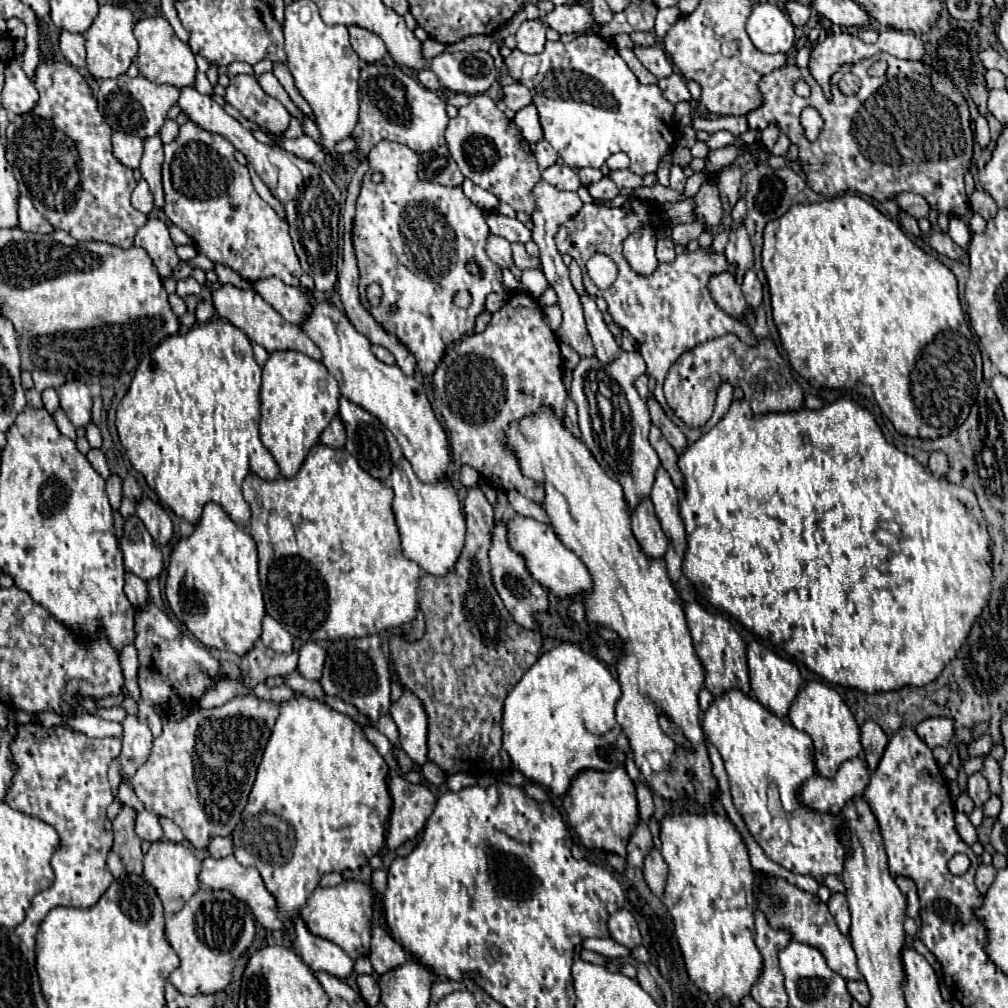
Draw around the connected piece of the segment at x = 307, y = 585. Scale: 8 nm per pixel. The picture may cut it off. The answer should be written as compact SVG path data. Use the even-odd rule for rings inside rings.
M315 444L293 478L273 482L249 474L243 480L243 498L251 506L251 536L259 548L259 578L267 614L293 638L321 642L337 638L363 638L381 630L411 624L417 612L417 582L421 568L407 560L391 510L393 492L369 476L357 460L339 448Z

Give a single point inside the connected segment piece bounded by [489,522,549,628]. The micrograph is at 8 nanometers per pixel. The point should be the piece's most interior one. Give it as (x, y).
(522, 595)

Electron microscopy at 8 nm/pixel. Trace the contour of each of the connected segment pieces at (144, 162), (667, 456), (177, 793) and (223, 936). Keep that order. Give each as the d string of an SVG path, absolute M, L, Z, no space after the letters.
M155 134L151 138L145 138L145 154L141 158L141 174L153 192L155 208L163 206L161 164L163 164L163 142L161 142L159 134Z
M651 426L649 442L651 442L651 446L655 448L655 452L657 452L657 456L659 456L661 466L669 472L675 488L681 492L681 490L683 490L683 476L681 476L679 466L677 466L677 454L675 454L675 450L667 444L667 440L663 438L663 434L659 432L657 426Z
M239 696L239 698L233 698L229 702L225 702L223 706L219 708L211 708L211 710L193 710L185 720L173 724L173 722L165 722L163 724L163 734L159 738L153 740L153 750L151 750L151 756L149 760L129 778L129 784L133 786L137 798L143 802L145 810L155 814L155 816L163 816L163 818L169 818L173 820L185 834L185 838L199 850L203 852L207 848L207 844L215 838L215 836L231 836L235 824L241 820L241 812L245 810L245 804L247 804L247 798L249 798L249 792L251 792L251 786L255 782L255 772L257 772L257 766L259 766L259 760L263 756L263 748L267 744L267 736L271 736L271 728L275 724L275 716L279 714L279 702L267 702L267 700L257 700L255 696Z
M201 888L181 912L167 916L165 934L181 958L181 966L171 972L169 982L181 994L215 994L229 986L237 958L253 944L257 928L251 910L227 890Z

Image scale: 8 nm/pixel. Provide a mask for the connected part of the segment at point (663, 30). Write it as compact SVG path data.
M671 6L671 8L663 8L663 10L659 10L659 14L657 14L657 18L655 18L655 36L659 38L659 40L663 40L665 38L665 34L667 34L667 30L675 24L675 20L679 18L679 8L677 6Z

